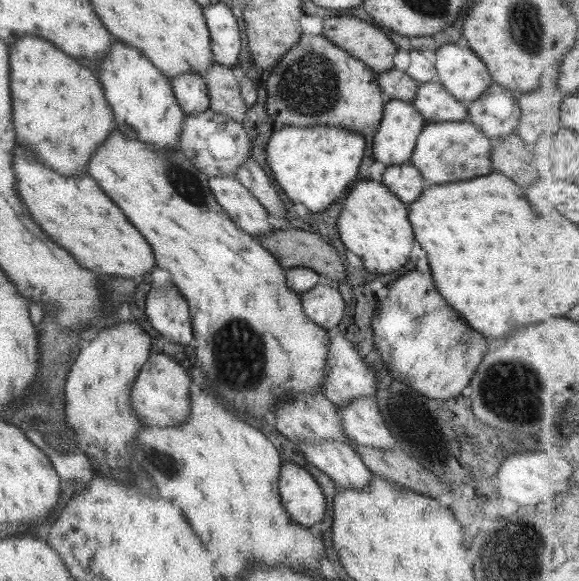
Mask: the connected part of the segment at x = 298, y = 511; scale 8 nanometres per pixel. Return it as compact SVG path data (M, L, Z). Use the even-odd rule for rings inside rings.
M284 461L279 470L280 502L292 522L305 528L322 521L326 501L316 480L302 467Z

